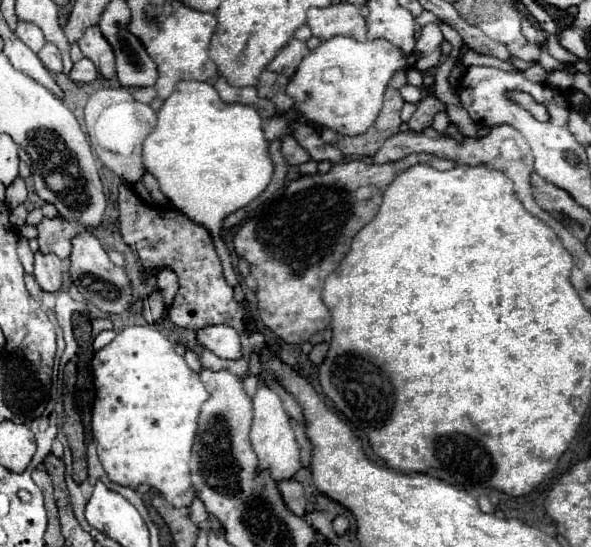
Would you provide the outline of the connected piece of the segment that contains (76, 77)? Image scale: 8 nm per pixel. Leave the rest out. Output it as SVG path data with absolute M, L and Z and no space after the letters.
M81 58L79 62L73 64L71 72L69 72L69 80L75 84L85 84L85 82L93 82L97 78L97 68L89 58Z

